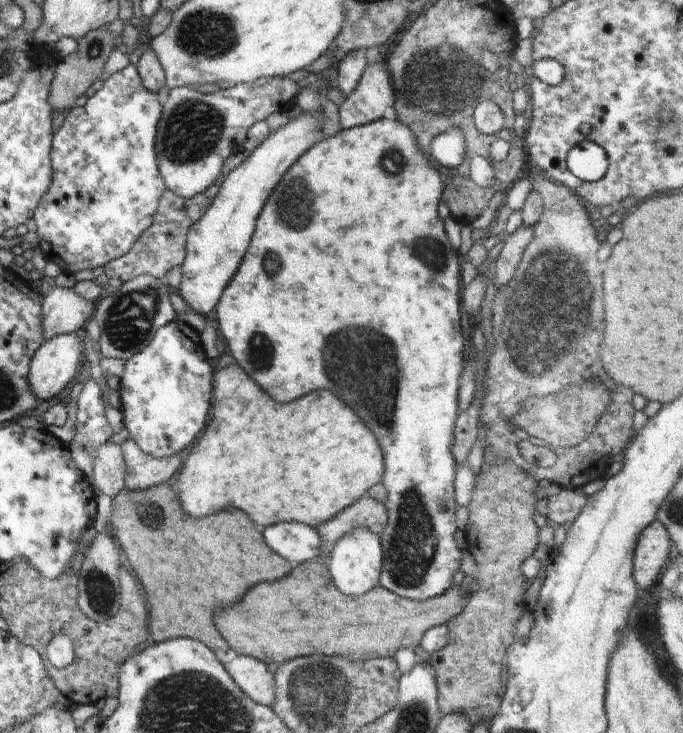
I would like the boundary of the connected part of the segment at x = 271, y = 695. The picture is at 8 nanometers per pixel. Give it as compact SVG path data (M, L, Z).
M246 656L234 658L226 664L232 680L250 697L261 705L273 706L275 701L275 676L267 663Z

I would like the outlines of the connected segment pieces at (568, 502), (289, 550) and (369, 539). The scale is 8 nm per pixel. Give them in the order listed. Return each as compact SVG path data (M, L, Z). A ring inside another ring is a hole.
M562 488L558 494L547 499L547 520L553 526L573 521L585 505L586 496L578 489Z
M278 522L276 526L268 526L262 534L266 544L288 560L306 562L318 559L321 554L321 538L318 531L306 524Z
M353 529L331 550L327 562L328 572L340 592L350 596L364 596L368 590L372 590L376 584L379 584L382 561L383 550L379 536L368 529Z

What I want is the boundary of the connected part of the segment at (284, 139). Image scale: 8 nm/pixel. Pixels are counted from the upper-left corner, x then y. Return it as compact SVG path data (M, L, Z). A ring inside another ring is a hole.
M302 111L286 125L268 133L252 153L225 176L217 195L200 220L189 226L181 283L175 290L188 308L202 316L215 309L247 253L256 221L268 197L298 158L322 140L324 121L320 111Z

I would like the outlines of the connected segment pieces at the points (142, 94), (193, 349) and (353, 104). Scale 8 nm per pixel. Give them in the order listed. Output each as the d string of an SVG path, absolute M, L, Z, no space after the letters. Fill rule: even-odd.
M132 63L124 68L124 70L111 74L108 80L104 81L102 88L95 92L92 97L88 98L84 106L74 106L74 108L66 113L64 123L60 126L58 132L53 134L53 139L51 140L52 180L47 193L40 198L39 208L36 209L34 217L38 226L36 232L40 236L37 250L41 251L44 260L58 264L64 273L70 274L79 270L90 270L98 266L105 267L107 262L125 255L132 248L134 241L153 223L160 197L167 189L158 170L155 151L156 131L160 115L161 105L158 101L158 95L144 88L137 67Z
M174 319L162 328L159 328L142 352L131 356L124 368L124 375L120 380L120 394L122 397L121 412L123 424L130 433L130 438L140 447L142 452L154 458L166 458L179 454L190 446L196 435L206 424L210 412L213 393L212 368L208 363L201 333L178 319Z
M380 59L367 65L356 88L339 105L340 124L349 129L374 122L394 103L388 66Z

